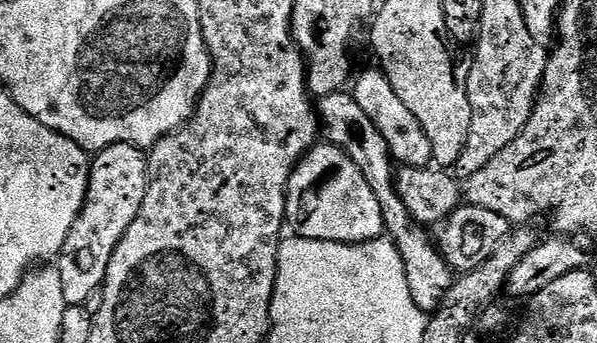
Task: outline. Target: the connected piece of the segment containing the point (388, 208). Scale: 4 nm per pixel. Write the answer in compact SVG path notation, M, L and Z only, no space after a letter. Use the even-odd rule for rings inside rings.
M346 90L334 91L322 96L317 103L317 114L322 130L325 132L326 142L334 147L340 147L347 152L348 157L361 169L365 181L369 181L369 189L377 193L377 202L381 204L381 217L386 234L390 236L395 248L401 253L405 265L405 275L409 281L409 289L413 293L413 301L424 313L434 313L443 304L443 298L449 293L457 278L447 258L439 250L436 240L426 235L424 228L416 223L414 217L405 207L405 201L397 193L395 177L397 164L391 158L391 150L381 137L381 129L369 121L365 109L357 105L354 94Z

